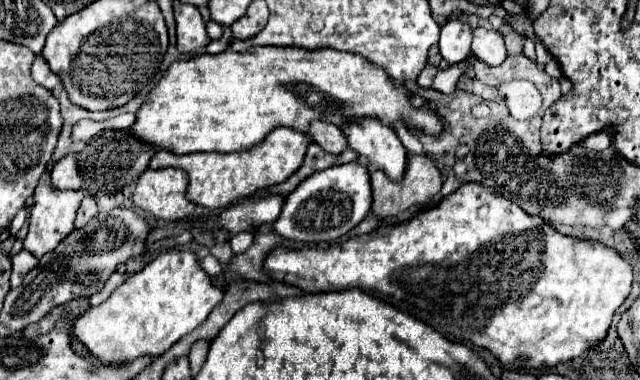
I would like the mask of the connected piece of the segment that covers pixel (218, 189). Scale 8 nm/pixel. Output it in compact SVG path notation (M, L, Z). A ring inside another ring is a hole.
M277 127L273 129L259 145L239 151L239 153L187 153L187 155L175 155L167 151L157 151L155 157L151 157L149 167L177 167L185 169L189 173L189 189L187 199L195 205L207 207L207 209L225 209L245 197L251 197L255 191L269 189L273 185L283 183L295 169L303 163L303 157L307 153L309 139L301 131L289 129L289 127Z

